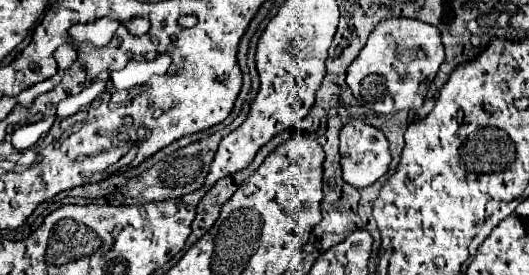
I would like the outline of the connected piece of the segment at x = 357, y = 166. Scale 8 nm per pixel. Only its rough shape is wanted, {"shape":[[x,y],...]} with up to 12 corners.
{"shape":[[353,118],[339,139],[343,180],[367,188],[392,158],[379,128]]}

